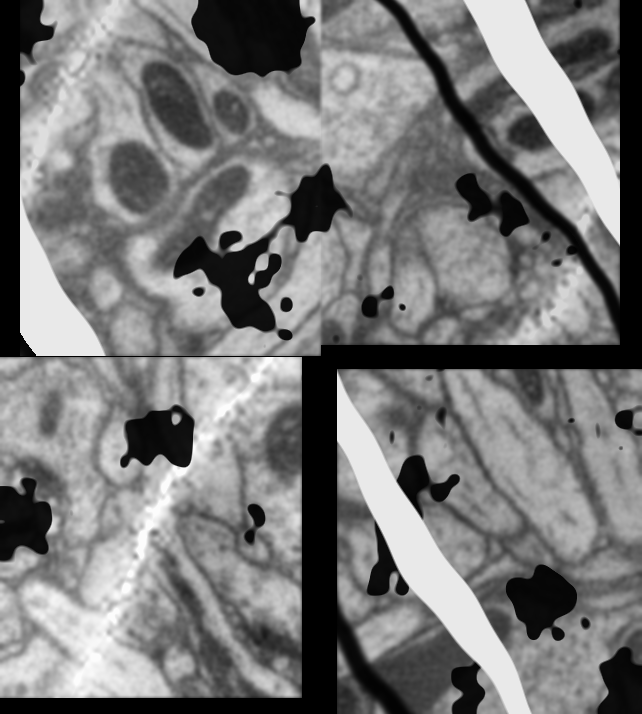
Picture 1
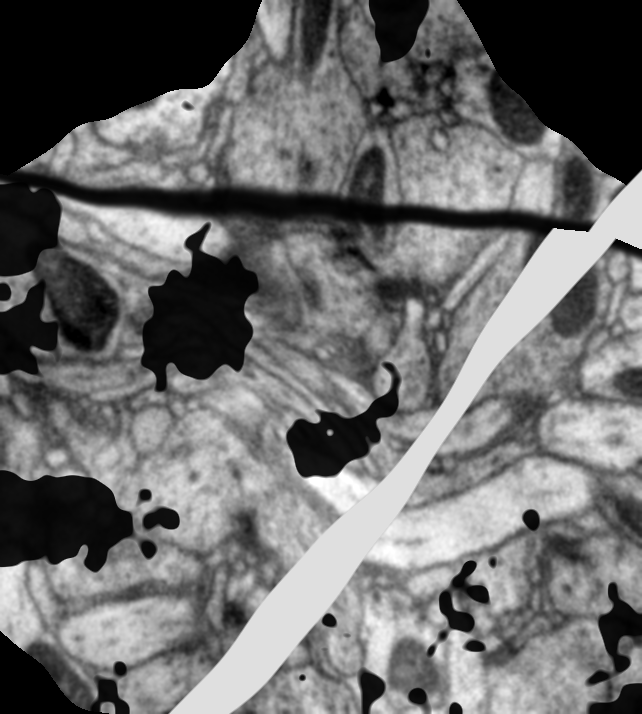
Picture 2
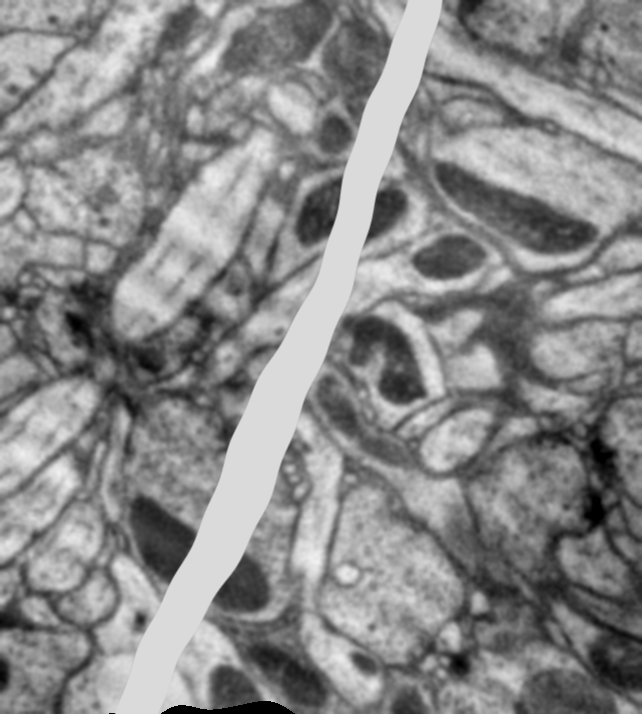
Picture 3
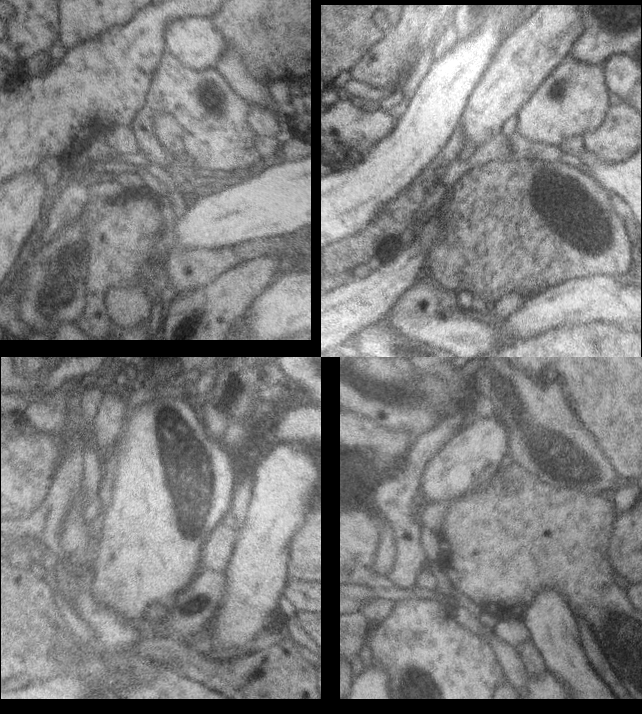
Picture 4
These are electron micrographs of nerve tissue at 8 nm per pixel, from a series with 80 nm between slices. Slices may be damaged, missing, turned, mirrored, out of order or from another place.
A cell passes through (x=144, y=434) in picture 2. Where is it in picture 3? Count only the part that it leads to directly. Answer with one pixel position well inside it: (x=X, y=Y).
(x=294, y=107)

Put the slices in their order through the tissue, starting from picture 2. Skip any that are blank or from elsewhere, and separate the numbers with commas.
2, 4, 3, 1

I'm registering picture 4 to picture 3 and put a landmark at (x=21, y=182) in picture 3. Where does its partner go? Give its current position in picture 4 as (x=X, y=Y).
(x=195, y=62)

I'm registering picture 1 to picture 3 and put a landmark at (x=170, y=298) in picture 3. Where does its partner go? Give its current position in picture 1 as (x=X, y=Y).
(x=35, y=619)

